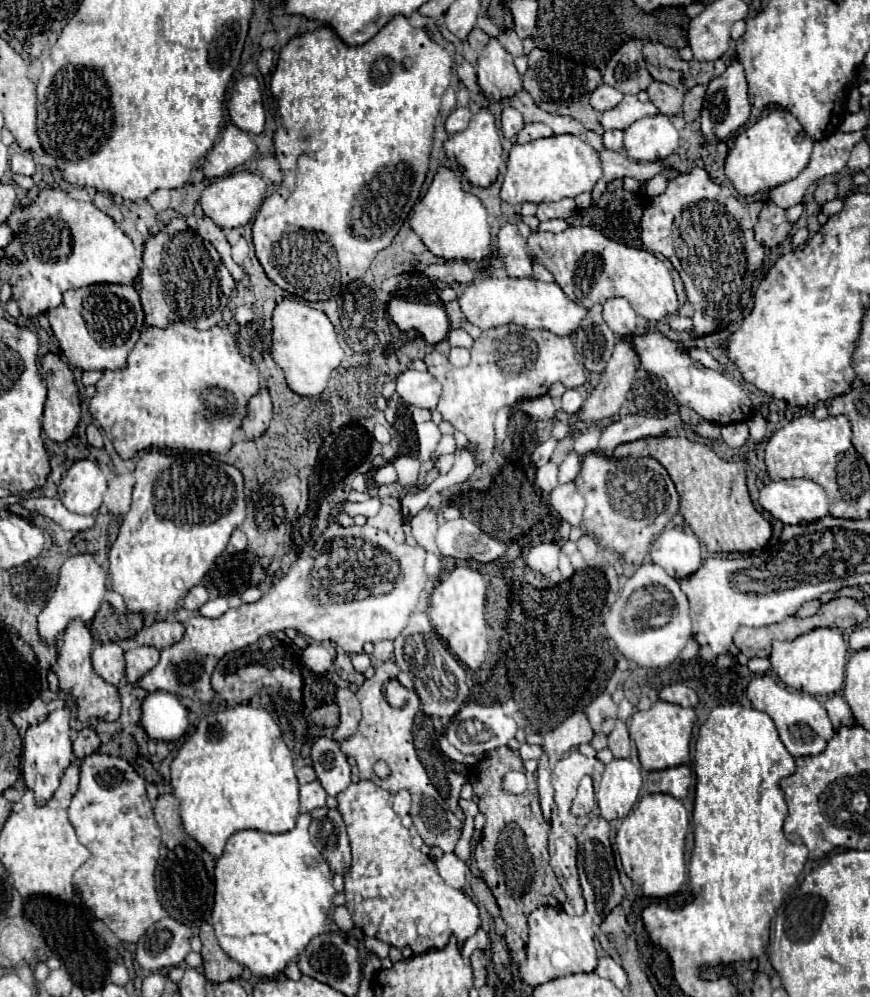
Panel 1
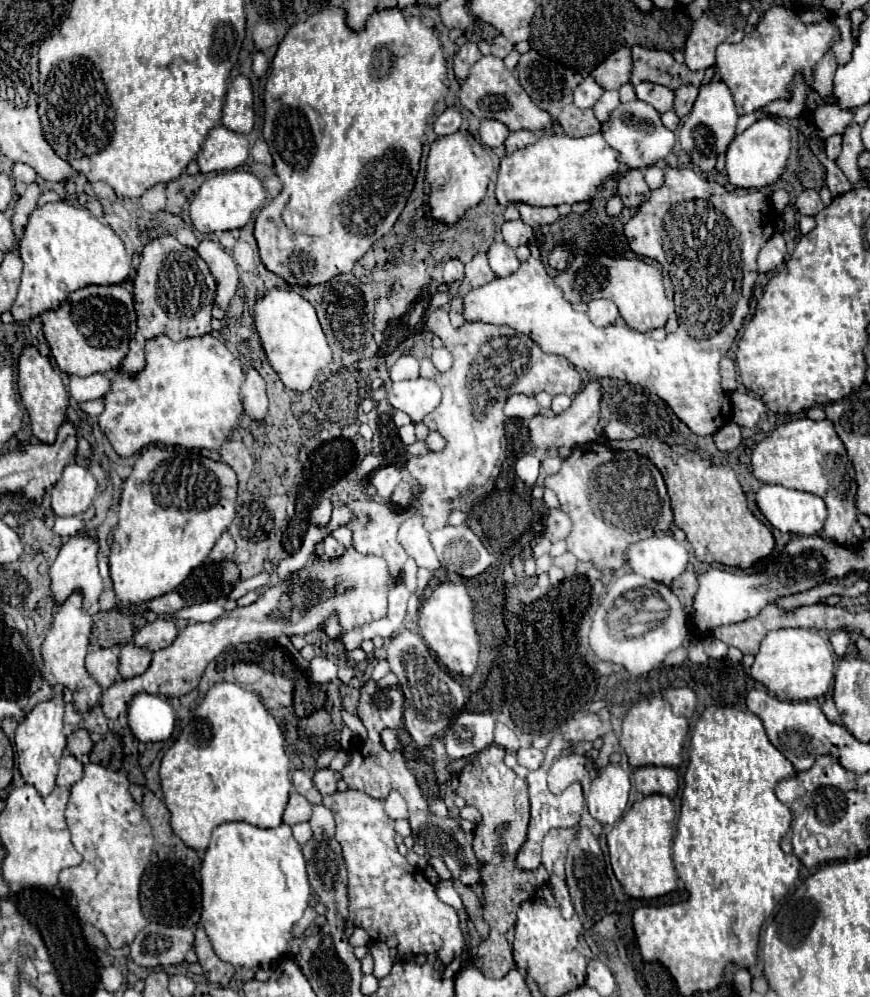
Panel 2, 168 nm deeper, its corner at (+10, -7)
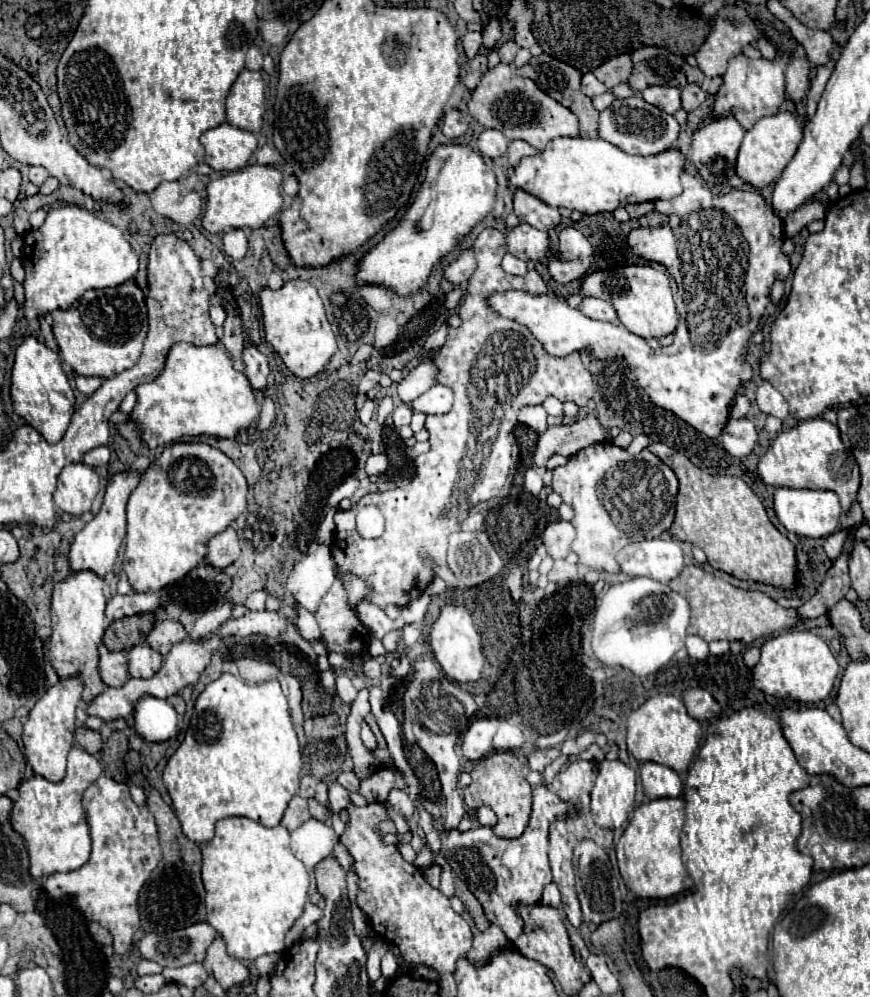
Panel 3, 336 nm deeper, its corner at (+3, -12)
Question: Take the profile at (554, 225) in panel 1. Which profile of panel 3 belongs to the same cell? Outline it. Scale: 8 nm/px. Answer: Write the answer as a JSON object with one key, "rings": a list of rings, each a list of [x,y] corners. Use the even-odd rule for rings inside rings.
{"rings":[[[682,173],[682,195],[670,201],[654,201],[654,209],[658,213],[668,215],[668,223],[664,227],[638,227],[632,229],[628,235],[630,249],[646,259],[662,263],[670,275],[676,279],[678,295],[676,307],[680,315],[680,323],[676,329],[676,339],[670,347],[652,349],[646,339],[630,333],[620,323],[604,323],[586,317],[580,309],[572,309],[568,299],[556,293],[532,295],[526,291],[504,291],[492,293],[488,297],[488,307],[502,317],[508,317],[524,327],[542,343],[542,347],[554,357],[566,357],[568,353],[582,353],[586,351],[590,357],[598,359],[602,365],[612,365],[612,361],[624,359],[628,367],[638,379],[638,385],[650,395],[650,401],[662,409],[672,411],[682,421],[692,425],[696,431],[718,437],[728,423],[730,417],[730,403],[736,397],[736,389],[740,379],[750,381],[752,369],[748,363],[740,363],[738,355],[740,349],[746,345],[750,335],[756,331],[758,321],[770,301],[770,287],[774,279],[786,279],[790,275],[790,259],[786,259],[780,251],[784,241],[783,220],[776,215],[774,209],[766,203],[766,199],[756,191],[742,191],[732,189],[724,195],[712,193],[702,179]]]}

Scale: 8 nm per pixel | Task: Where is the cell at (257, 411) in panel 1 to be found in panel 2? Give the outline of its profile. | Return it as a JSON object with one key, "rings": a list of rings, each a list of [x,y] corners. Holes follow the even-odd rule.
{"rings":[[[249,368],[245,374],[245,382],[241,384],[241,402],[243,402],[245,412],[251,418],[255,418],[255,420],[265,418],[265,414],[267,414],[265,380],[255,368]]]}

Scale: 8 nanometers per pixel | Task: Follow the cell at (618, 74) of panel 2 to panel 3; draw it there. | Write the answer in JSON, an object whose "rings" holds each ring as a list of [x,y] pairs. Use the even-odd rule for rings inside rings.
{"rings":[[[618,55],[618,57],[606,61],[604,65],[600,65],[594,71],[594,75],[608,89],[612,89],[612,87],[616,87],[620,83],[626,83],[628,77],[632,75],[632,59],[630,59],[630,55]]]}

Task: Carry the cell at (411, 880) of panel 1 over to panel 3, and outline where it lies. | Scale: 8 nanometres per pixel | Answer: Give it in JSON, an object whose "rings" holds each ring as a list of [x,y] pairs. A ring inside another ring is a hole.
{"rings":[[[350,803],[346,807],[348,821],[340,837],[342,845],[354,859],[352,871],[358,875],[358,907],[370,917],[374,931],[388,945],[396,945],[406,963],[434,967],[442,979],[452,977],[456,971],[456,961],[466,957],[472,947],[472,931],[464,917],[460,917],[448,897],[440,889],[434,889],[422,875],[422,871],[406,863],[396,845],[386,845],[384,835],[376,827],[390,819],[382,803],[368,803],[358,807]]]}

